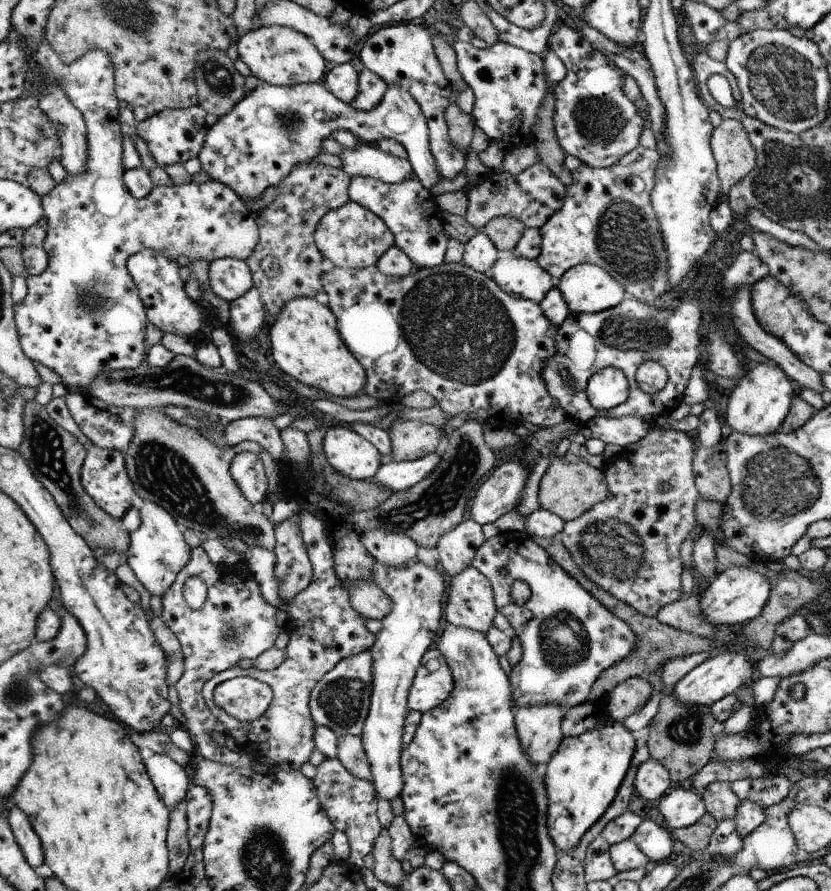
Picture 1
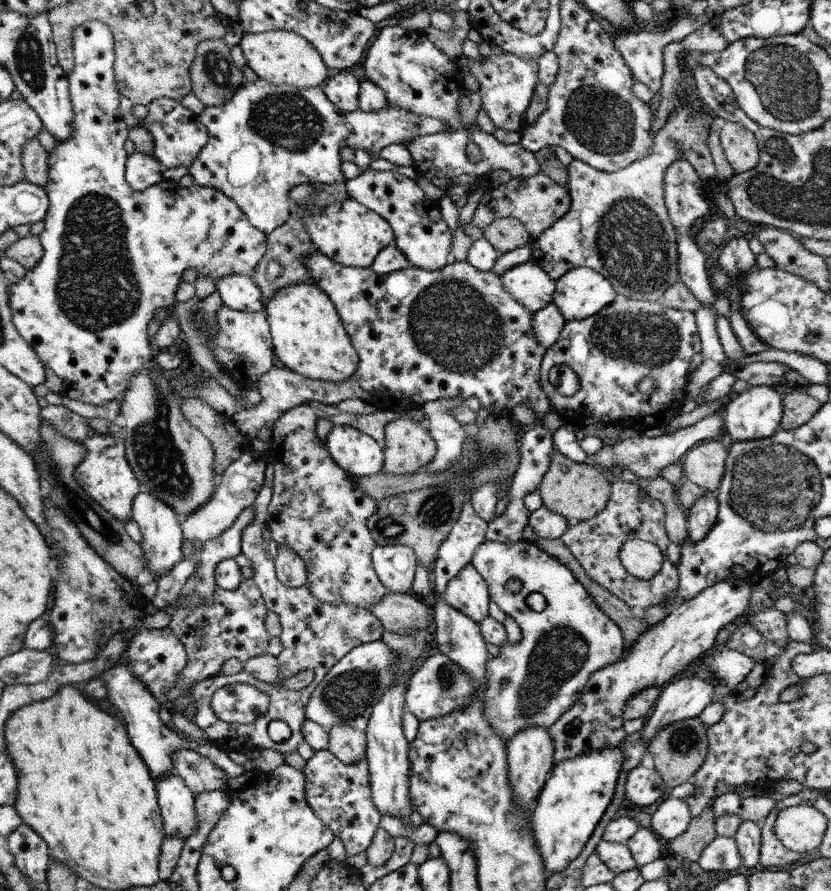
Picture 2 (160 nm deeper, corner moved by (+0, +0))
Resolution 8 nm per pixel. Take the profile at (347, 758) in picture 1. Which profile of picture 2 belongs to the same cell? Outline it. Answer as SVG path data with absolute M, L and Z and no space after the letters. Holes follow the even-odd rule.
M334 726L329 731L328 751L334 753L343 764L358 764L367 753L365 732L350 726Z

